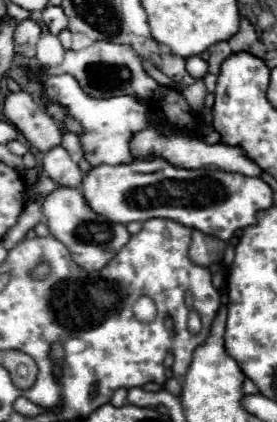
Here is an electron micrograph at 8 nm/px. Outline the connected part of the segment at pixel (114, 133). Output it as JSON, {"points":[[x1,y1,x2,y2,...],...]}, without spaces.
{"points":[[61,74,61,76,51,76,45,78,45,92,57,100,59,104,63,104,67,108,67,112,81,122,83,126,83,134,81,144,83,144,83,154,89,160,91,166,99,166,99,164,129,164,133,162,133,156,129,152,129,140,135,132,151,126,147,114,151,112,151,108,143,102,139,102,135,96,113,96,113,98,91,98,87,96,79,82,69,76,69,74]]}

